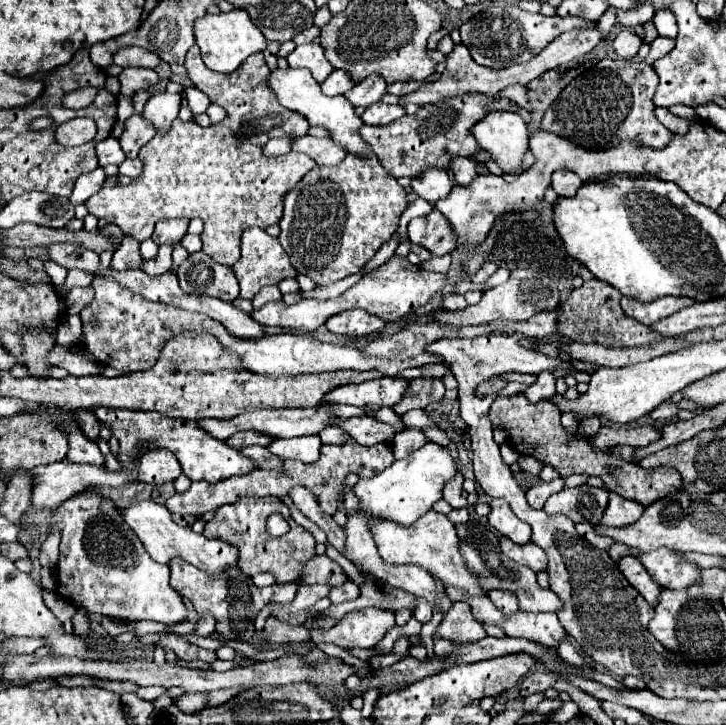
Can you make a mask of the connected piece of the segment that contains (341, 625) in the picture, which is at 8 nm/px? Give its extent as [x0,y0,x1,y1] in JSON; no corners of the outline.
[313,609,395,649]

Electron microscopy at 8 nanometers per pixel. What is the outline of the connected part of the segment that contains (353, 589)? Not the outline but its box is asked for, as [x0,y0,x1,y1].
[329,581,359,603]

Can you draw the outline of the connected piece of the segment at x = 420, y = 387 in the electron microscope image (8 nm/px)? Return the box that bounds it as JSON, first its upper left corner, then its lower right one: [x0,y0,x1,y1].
[393,377,447,415]

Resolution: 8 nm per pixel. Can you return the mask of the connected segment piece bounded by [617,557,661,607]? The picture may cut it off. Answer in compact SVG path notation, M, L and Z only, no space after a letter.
M625 557L621 559L621 563L617 563L621 573L625 575L625 579L645 597L645 601L649 605L655 607L655 603L659 603L659 595L661 595L661 587L651 579L651 575L641 567L641 563L635 557Z

